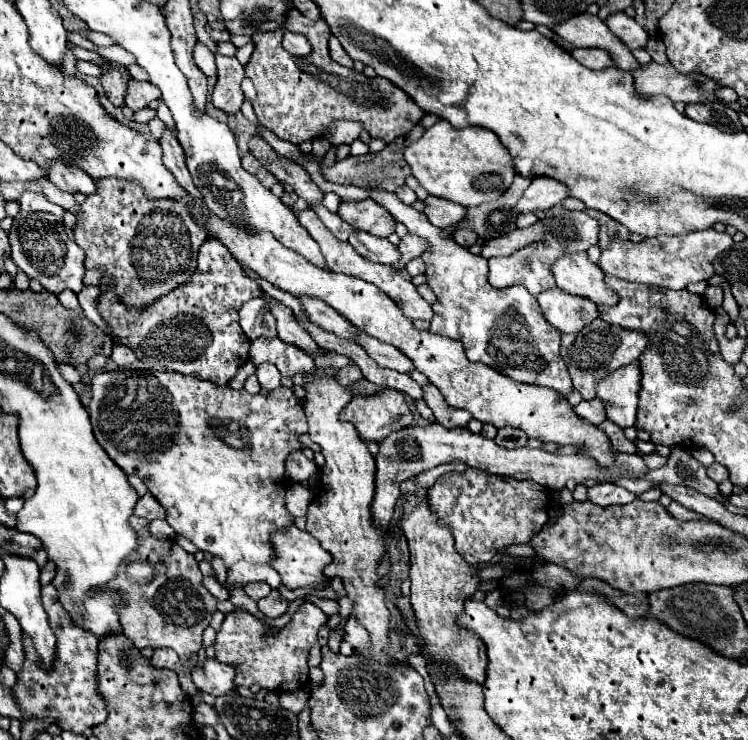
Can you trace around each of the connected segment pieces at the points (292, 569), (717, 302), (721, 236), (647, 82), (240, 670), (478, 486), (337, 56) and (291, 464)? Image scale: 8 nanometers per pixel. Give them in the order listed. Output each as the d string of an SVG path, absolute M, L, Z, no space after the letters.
M292 524L288 530L278 530L276 534L272 534L272 544L276 546L276 562L272 562L272 568L280 574L284 586L292 590L300 586L322 588L322 582L328 582L322 570L332 562L332 556L328 556L328 552L322 550L316 538L312 538L306 530L300 530Z
M708 286L704 292L704 302L714 310L718 306L722 306L722 288L720 286Z
M714 228L690 232L684 236L654 236L644 238L642 242L622 240L618 236L612 238L610 246L602 250L598 266L604 274L622 278L636 284L646 284L654 288L670 288L684 290L690 282L708 280L714 274L712 262L714 258L732 246L732 236L726 232L716 232Z
M650 62L632 72L634 86L642 98L666 94L672 102L714 102L718 84L704 74L680 74L670 64Z
M304 602L284 628L276 630L276 634L258 638L258 622L264 620L252 616L242 606L234 606L234 610L226 614L220 632L216 634L216 660L236 670L236 686L258 684L272 692L304 688L308 684L308 652L318 640L318 630L326 620L328 616L318 606L314 606L312 602Z
M470 468L462 474L448 472L442 474L436 484L428 490L428 506L438 516L440 526L448 526L456 540L456 552L468 564L482 564L490 562L498 550L512 546L512 544L528 544L530 538L548 522L548 508L550 508L550 490L532 482L532 480L502 480L500 476L492 474L470 474Z
M332 36L330 38L330 56L338 62L338 64L342 64L342 66L346 66L346 68L352 68L354 66L354 62L352 62L352 58L342 50L342 46L340 46L340 42Z
M300 450L288 454L288 458L286 458L286 476L292 482L304 482L316 472L318 472L318 466L314 464L314 460L308 460Z

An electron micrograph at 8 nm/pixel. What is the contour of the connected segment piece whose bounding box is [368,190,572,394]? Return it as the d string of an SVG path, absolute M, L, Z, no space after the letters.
M368 190L370 198L374 202L378 202L382 208L386 208L392 218L400 224L404 224L408 228L408 234L420 236L428 242L428 248L424 250L424 254L420 256L426 264L426 278L430 288L436 294L436 302L434 302L434 318L430 322L430 330L438 336L444 338L452 338L462 342L464 352L468 356L468 360L472 362L482 362L506 376L510 376L516 382L526 382L526 384L538 384L538 386L550 386L554 390L558 390L560 394L568 394L572 390L572 380L570 374L560 358L560 332L552 330L552 326L548 322L544 322L544 316L538 308L536 298L524 288L524 286L512 286L506 290L496 290L490 286L488 282L488 264L484 258L474 256L468 252L468 248L456 244L452 240L452 236L448 236L444 230L432 226L426 218L426 214L414 210L412 206L406 206L404 202L400 202L400 198L394 192L388 190Z

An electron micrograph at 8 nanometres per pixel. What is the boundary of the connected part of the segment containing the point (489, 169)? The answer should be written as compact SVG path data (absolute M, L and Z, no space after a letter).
M438 120L418 142L410 144L404 158L410 164L412 174L432 196L452 200L466 208L500 198L516 176L512 156L500 146L496 134L476 126L456 130L446 120Z

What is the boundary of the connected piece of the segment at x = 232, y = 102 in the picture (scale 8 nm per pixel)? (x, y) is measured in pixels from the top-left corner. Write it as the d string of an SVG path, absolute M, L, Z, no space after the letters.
M216 54L218 66L218 82L212 92L212 104L228 114L236 114L244 102L240 84L244 80L244 66L236 60L236 56L228 58Z

